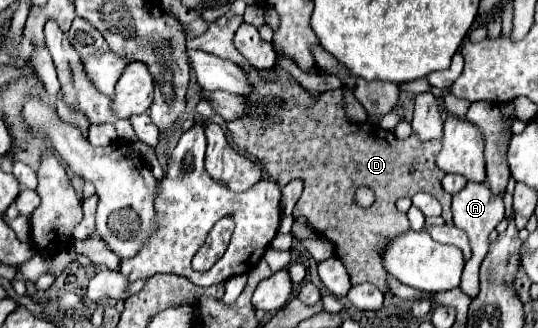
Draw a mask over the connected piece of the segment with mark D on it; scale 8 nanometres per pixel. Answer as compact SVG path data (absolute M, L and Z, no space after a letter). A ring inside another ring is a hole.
M242 64L238 66L246 74L246 78L250 78L250 84L254 86L254 90L246 96L250 114L244 114L238 120L226 122L234 146L238 148L242 156L248 156L254 162L260 162L270 174L270 178L278 182L280 186L286 186L288 180L300 178L304 182L304 192L298 204L294 206L294 216L306 218L306 222L316 230L316 234L334 242L336 256L344 262L352 284L370 282L386 294L388 292L388 284L384 280L386 270L382 268L382 262L374 250L378 244L394 238L396 234L410 230L408 218L396 210L396 200L404 196L414 196L416 192L428 192L440 200L444 212L450 212L452 196L442 190L444 172L434 162L436 154L442 148L442 140L422 142L416 134L400 140L394 136L394 132L384 130L378 124L348 122L344 118L344 100L342 100L340 88L328 90L320 94L318 98L314 98L286 70L278 66L274 68L274 74L278 76L276 80L266 80L258 72L246 70ZM360 186L368 186L376 192L376 202L370 208L360 208L354 204L354 192Z

